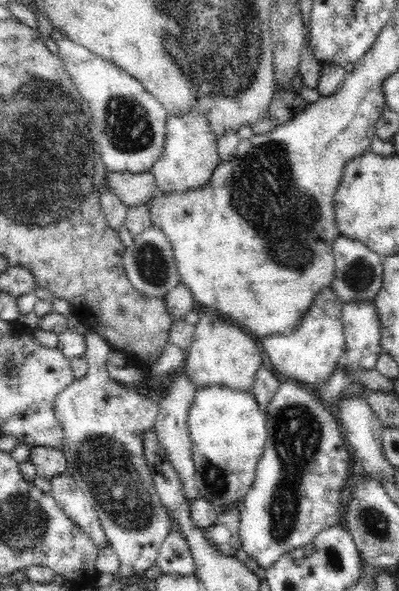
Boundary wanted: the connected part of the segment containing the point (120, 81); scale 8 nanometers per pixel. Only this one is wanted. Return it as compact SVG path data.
M54 28L51 35L58 46L57 56L92 109L100 131L100 153L105 168L110 172L148 172L164 151L167 109L140 81L117 65L74 43L58 29Z

